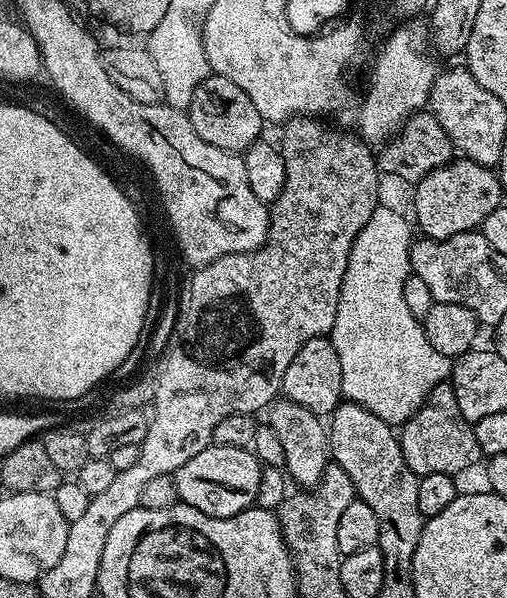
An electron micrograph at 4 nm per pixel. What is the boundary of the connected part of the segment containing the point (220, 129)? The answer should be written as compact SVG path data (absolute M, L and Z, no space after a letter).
M210 73L203 84L195 88L187 113L191 128L195 128L197 135L207 140L207 144L215 144L215 148L243 152L262 137L263 119L259 116L259 108L251 104L251 96L247 96L239 84L231 84L231 80L215 73Z

